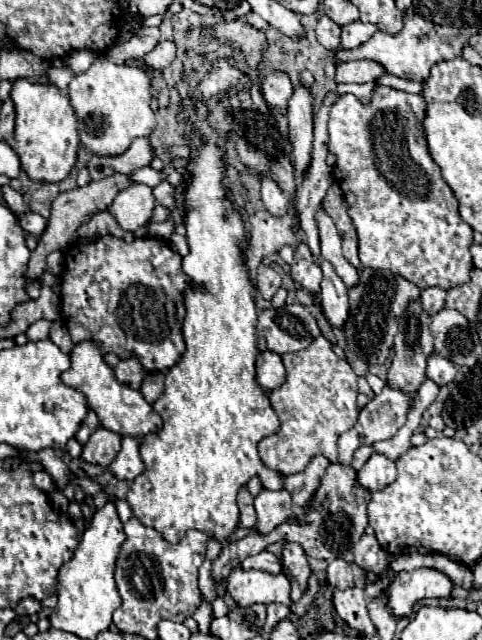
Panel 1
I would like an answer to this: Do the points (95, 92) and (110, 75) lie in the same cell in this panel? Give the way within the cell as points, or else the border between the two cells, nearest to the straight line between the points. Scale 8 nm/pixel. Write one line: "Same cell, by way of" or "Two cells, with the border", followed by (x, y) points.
Same cell, by way of (101, 83)

